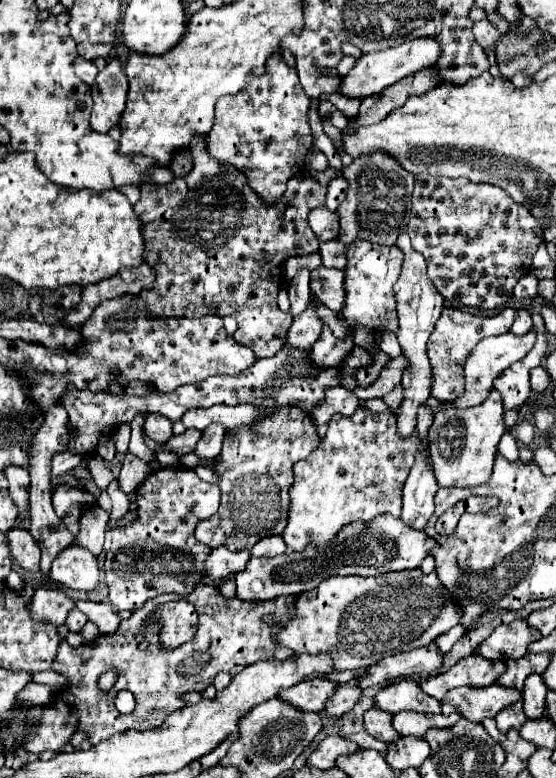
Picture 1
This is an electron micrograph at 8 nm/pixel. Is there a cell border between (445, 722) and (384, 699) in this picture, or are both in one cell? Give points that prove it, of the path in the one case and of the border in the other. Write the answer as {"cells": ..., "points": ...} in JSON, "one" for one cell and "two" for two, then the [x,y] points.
{"cells":"two","points":[[393,716],[396,715],[396,713],[406,711],[417,711],[418,713],[429,714],[441,714]]}

